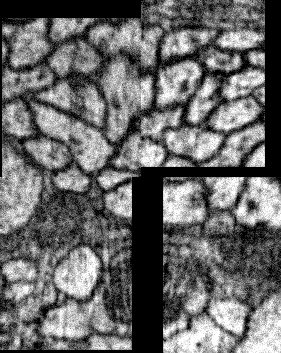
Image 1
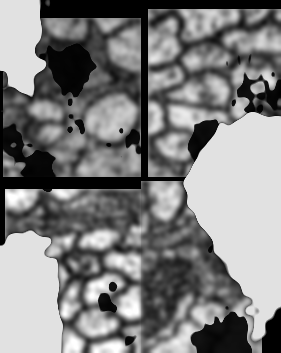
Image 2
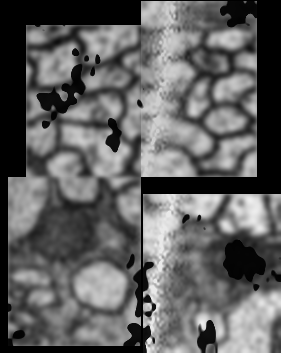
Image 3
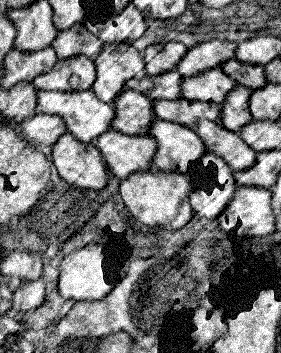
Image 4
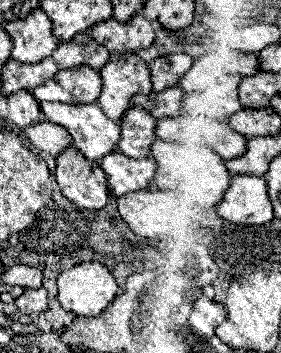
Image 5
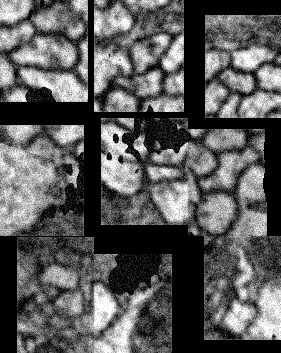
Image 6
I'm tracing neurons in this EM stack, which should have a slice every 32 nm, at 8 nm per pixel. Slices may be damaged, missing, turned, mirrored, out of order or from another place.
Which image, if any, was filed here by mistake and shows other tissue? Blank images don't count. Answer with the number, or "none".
none

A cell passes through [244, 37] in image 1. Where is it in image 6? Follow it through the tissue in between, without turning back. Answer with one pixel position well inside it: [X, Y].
[248, 60]

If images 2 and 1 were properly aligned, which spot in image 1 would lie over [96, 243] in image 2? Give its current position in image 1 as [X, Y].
[239, 43]

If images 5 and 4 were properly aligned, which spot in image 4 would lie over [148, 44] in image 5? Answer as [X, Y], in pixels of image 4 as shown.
[140, 33]

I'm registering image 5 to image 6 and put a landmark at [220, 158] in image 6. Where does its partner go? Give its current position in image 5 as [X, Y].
[251, 142]

